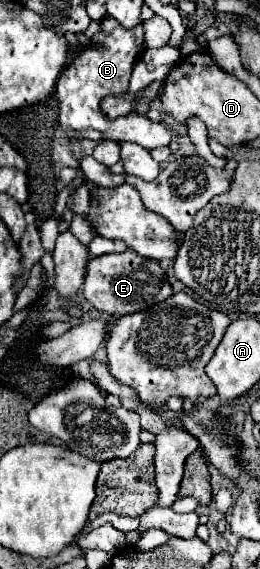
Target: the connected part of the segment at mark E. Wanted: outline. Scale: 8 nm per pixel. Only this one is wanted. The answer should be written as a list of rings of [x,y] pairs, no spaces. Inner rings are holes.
[[[125,250],[121,254],[103,254],[87,262],[83,294],[93,308],[113,316],[125,316],[141,312],[157,302],[163,302],[173,292],[159,262],[145,260],[143,256],[137,256],[133,250]]]

